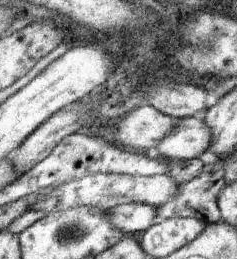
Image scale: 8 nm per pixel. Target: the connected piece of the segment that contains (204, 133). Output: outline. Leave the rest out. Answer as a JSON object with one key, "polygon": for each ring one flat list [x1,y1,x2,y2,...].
{"polygon":[[185,117,153,153,168,160,190,160,210,151,212,139,214,135,205,118]]}

